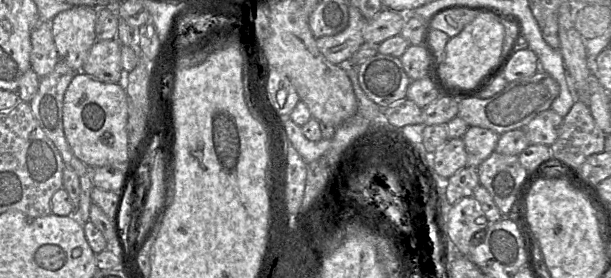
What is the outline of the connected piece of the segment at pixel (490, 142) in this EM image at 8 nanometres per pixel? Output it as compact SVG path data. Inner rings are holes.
M469 126L462 139L467 153L467 166L478 167L494 151L500 135L490 129Z

